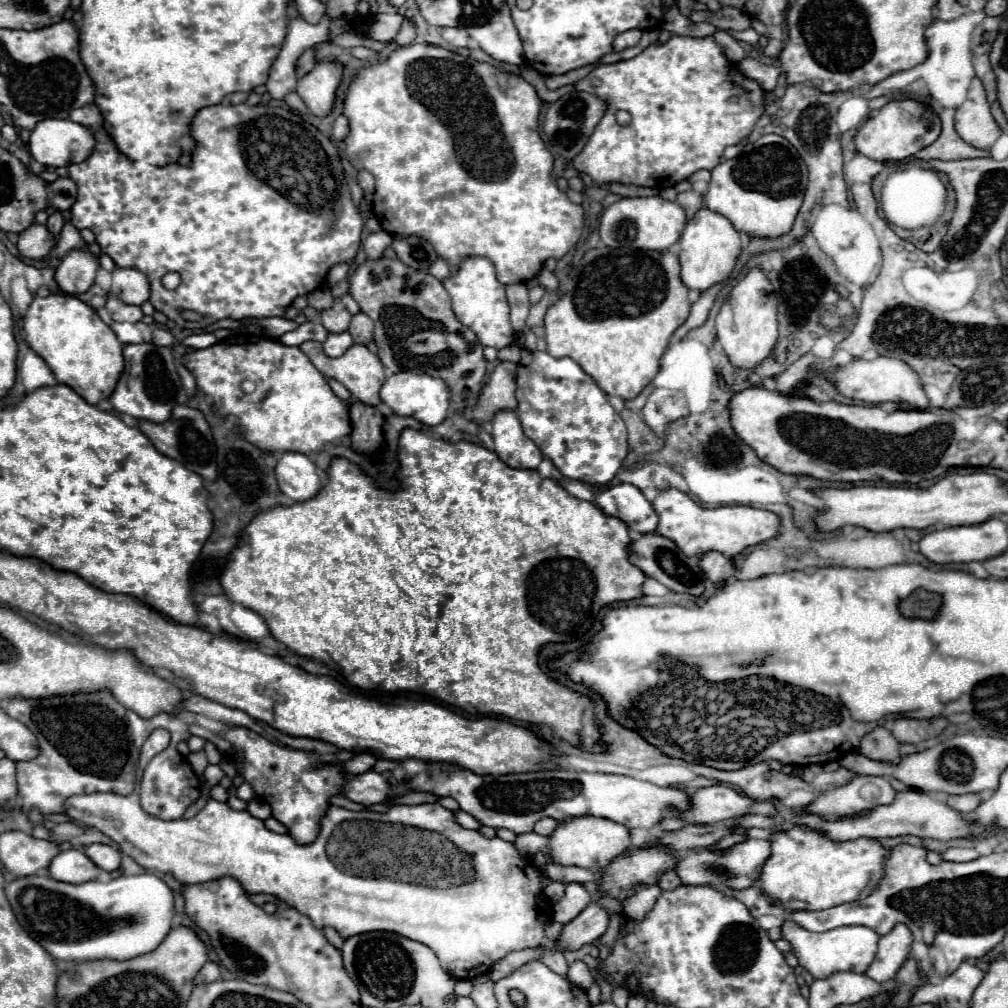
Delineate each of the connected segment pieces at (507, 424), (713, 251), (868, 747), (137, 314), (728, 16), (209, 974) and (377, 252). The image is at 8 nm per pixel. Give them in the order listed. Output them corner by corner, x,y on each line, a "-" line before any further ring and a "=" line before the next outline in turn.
498,410
492,418
494,450
510,468
536,468
542,460
538,446
524,434
514,410
=
700,208
692,220
688,220
680,236
680,264
682,280
692,290
708,290
712,284
722,282
730,276
736,258
740,256
740,234
734,230
732,222
722,214
716,214
708,208
=
882,726
872,730
862,738
860,744
860,754
864,754
870,760
880,760
888,764
898,764
900,762
900,752
898,752
900,742
=
112,296
106,302
106,310
110,312
112,320
116,320
116,322
140,322
144,316
140,306
124,304
124,302
120,302
120,298
112,298
=
724,6
720,8
718,12
694,12
690,16
690,20
694,22
712,22
714,26
718,26
720,30
746,30
750,28
750,16
744,14
742,10
736,10
736,8
730,8
730,6
=
206,962
206,964
202,966
202,970
196,974
194,984
198,986
198,984
216,982
216,980
220,980
220,966
218,966
218,964
214,964
214,962
=
376,232
376,234
370,234
366,240
364,240
364,250
366,250
366,256
368,258
380,258
384,248
388,248
392,242
392,236
388,232

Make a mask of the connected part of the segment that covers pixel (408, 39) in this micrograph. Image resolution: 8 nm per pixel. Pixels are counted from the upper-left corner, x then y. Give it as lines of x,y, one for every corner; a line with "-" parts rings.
404,18
402,28
400,28
400,32
396,34
396,42
398,42
400,46
406,46
406,44
412,44
414,38
416,38
416,28
412,26
410,18

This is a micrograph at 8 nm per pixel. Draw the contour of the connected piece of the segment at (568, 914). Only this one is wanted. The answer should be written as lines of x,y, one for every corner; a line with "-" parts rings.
568,884
564,896
554,904
554,920
560,924
572,922
592,900
582,884

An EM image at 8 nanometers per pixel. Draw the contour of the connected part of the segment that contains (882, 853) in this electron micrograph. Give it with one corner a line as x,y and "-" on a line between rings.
794,826
770,834
768,840
772,842
772,854
762,868
758,884
786,910
826,910
838,904
856,902
872,880
872,868
878,870
880,876
884,874
888,850
874,838
836,842
824,832
808,826

